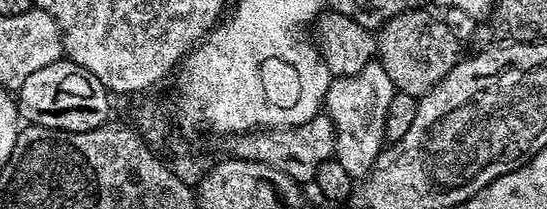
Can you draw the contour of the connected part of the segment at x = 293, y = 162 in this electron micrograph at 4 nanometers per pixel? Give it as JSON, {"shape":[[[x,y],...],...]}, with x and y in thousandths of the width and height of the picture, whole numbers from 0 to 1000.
{"shape":[[[596,545],[578,550],[548,603],[459,622],[448,641],[430,646],[426,665],[419,727],[422,751],[505,794],[505,813],[527,833],[527,852],[547,871],[572,866],[585,775],[605,761],[612,742],[609,584]]]}

